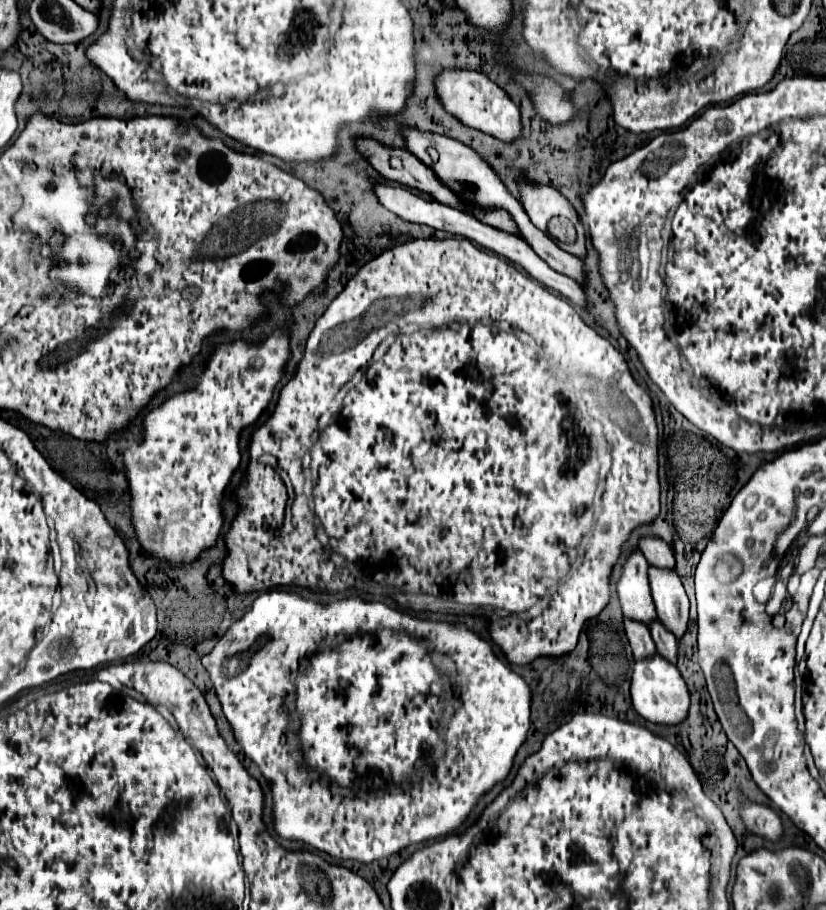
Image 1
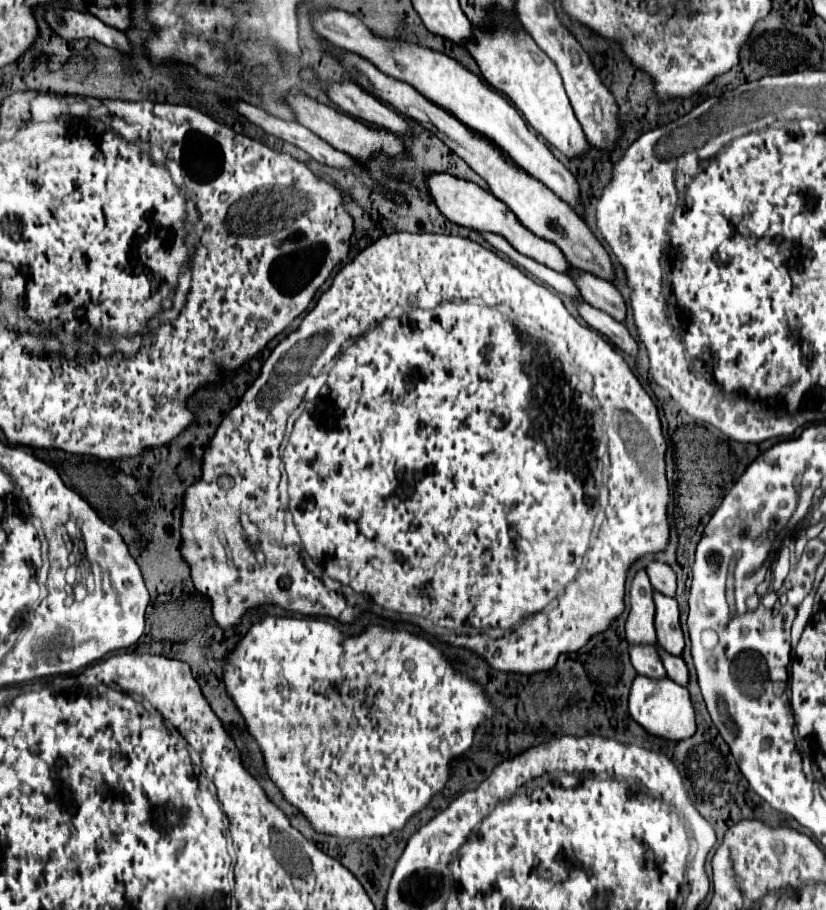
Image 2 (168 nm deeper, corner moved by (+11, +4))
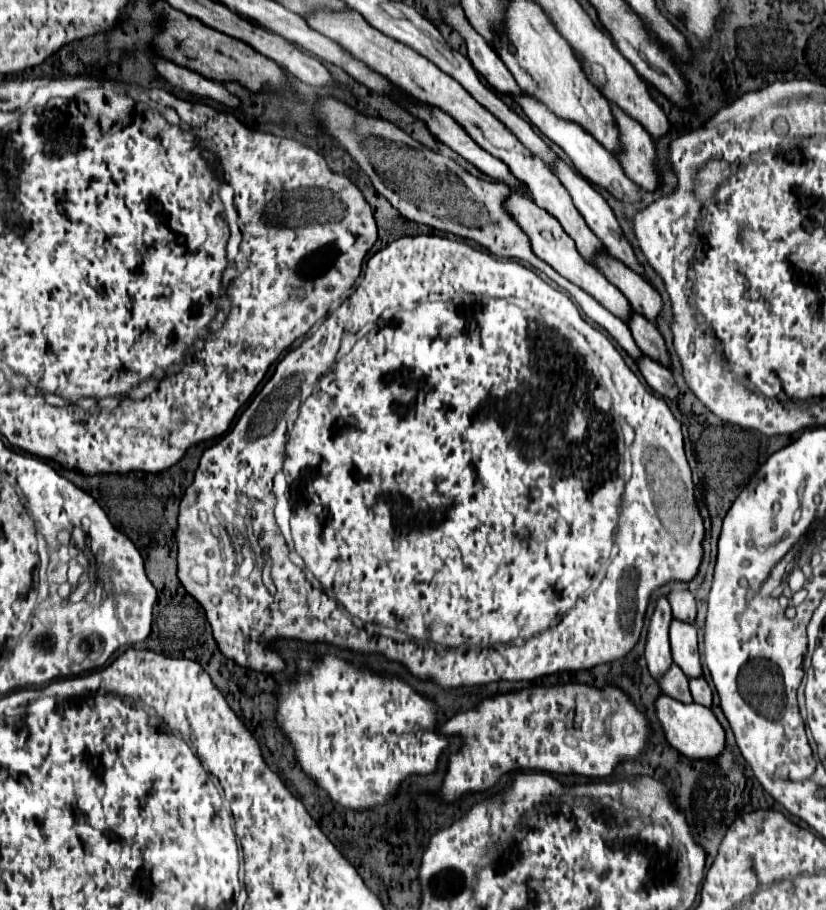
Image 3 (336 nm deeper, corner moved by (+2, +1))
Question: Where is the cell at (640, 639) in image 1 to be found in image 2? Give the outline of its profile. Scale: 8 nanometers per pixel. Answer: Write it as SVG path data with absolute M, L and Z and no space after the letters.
M629 645L629 657L631 657L631 665L635 667L637 673L641 675L649 675L649 677L663 677L665 669L663 663L655 651L655 647L651 645Z

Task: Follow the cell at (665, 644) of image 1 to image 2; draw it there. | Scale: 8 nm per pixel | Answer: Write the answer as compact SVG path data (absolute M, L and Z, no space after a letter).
M655 643L655 649L659 651L659 657L661 657L661 661L663 661L663 667L665 667L667 675L669 675L675 683L687 685L689 671L687 671L683 659L681 659L681 657L675 657L675 655L671 655L671 653L667 653L667 651L663 651L663 647L659 647L657 643Z

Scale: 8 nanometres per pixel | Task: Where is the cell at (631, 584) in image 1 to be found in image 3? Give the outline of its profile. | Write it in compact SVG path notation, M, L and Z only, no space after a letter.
M662 596L650 618L646 654L644 654L648 662L648 670L656 680L660 680L660 674L664 674L664 668L672 666L672 654L670 654L670 642L668 642L670 622L672 622L672 610L668 600Z

